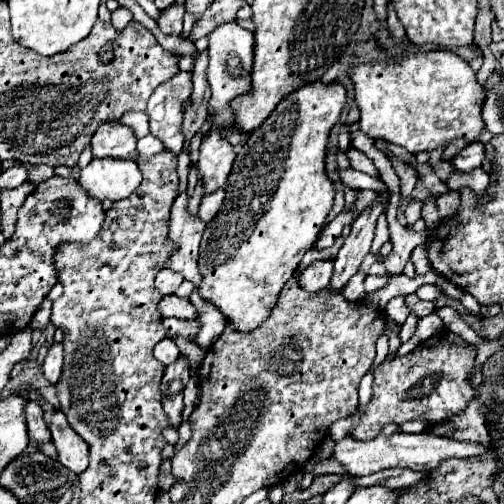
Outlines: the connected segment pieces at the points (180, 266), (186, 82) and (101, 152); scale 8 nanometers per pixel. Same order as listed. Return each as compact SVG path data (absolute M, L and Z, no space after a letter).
M180 194L170 210L168 240L176 248L166 260L166 268L180 272L186 280L190 280L198 288L202 282L202 274L198 270L198 244L206 224L198 216L196 218L188 216L186 204L188 204L186 194Z
M178 72L172 80L158 86L148 100L146 114L150 118L150 132L156 134L164 146L176 156L182 152L182 102L192 94L192 76Z
M104 122L92 136L90 142L94 158L124 158L138 160L136 154L136 136L130 128L120 122Z

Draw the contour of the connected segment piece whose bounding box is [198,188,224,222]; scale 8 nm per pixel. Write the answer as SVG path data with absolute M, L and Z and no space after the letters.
M224 188L216 190L214 194L204 196L202 202L200 202L200 212L198 212L198 216L204 218L204 222L210 222L210 220L216 216L218 208L222 206L222 200L224 200Z

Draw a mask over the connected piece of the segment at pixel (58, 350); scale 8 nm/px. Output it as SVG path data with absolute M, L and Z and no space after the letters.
M54 342L46 354L44 364L42 364L42 372L52 384L56 384L56 380L60 378L60 372L62 372L62 352L64 352L62 344Z

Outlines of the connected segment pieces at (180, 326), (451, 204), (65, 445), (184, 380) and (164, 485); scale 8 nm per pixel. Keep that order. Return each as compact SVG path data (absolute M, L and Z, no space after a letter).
M200 316L192 320L180 320L180 318L164 318L166 338L184 338L186 342L194 342L200 332Z
M446 192L444 196L436 196L436 208L442 220L454 218L458 208L460 208L460 194L458 192Z
M54 410L50 418L52 442L58 450L58 462L80 474L88 466L88 444L72 430L62 410Z
M180 356L176 362L172 362L162 376L162 406L168 414L168 420L172 428L178 428L182 422L182 392L190 380L190 366L184 356Z
M164 458L160 464L160 474L158 474L160 492L168 492L170 486L174 484L174 476L170 474L170 464L172 464L172 458Z

